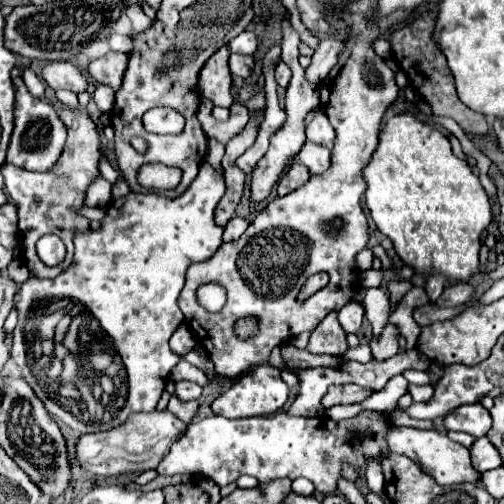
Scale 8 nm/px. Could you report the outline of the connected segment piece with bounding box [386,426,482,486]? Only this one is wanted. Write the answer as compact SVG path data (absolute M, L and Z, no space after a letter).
M392 426L386 434L386 440L388 440L390 452L408 456L416 464L420 464L420 468L424 472L430 472L430 476L434 476L434 480L438 480L438 484L442 484L442 486L450 486L450 484L456 484L456 482L478 482L480 476L482 476L472 466L470 450L464 448L462 444L458 444L458 442L452 442L446 434L440 434L436 430L416 430L416 428Z

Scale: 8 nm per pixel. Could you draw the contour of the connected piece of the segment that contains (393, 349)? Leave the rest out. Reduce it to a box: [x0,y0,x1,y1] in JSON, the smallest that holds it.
[370,326,398,360]

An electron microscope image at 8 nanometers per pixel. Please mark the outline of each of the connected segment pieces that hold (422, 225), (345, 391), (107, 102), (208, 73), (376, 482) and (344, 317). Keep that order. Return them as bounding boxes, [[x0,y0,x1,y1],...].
[[362,112,492,300],[322,384,370,408],[92,86,114,114],[198,48,232,106],[366,460,384,494],[338,302,364,334]]

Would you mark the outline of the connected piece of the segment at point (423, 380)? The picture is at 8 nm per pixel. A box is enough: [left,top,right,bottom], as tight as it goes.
[402,370,430,384]

